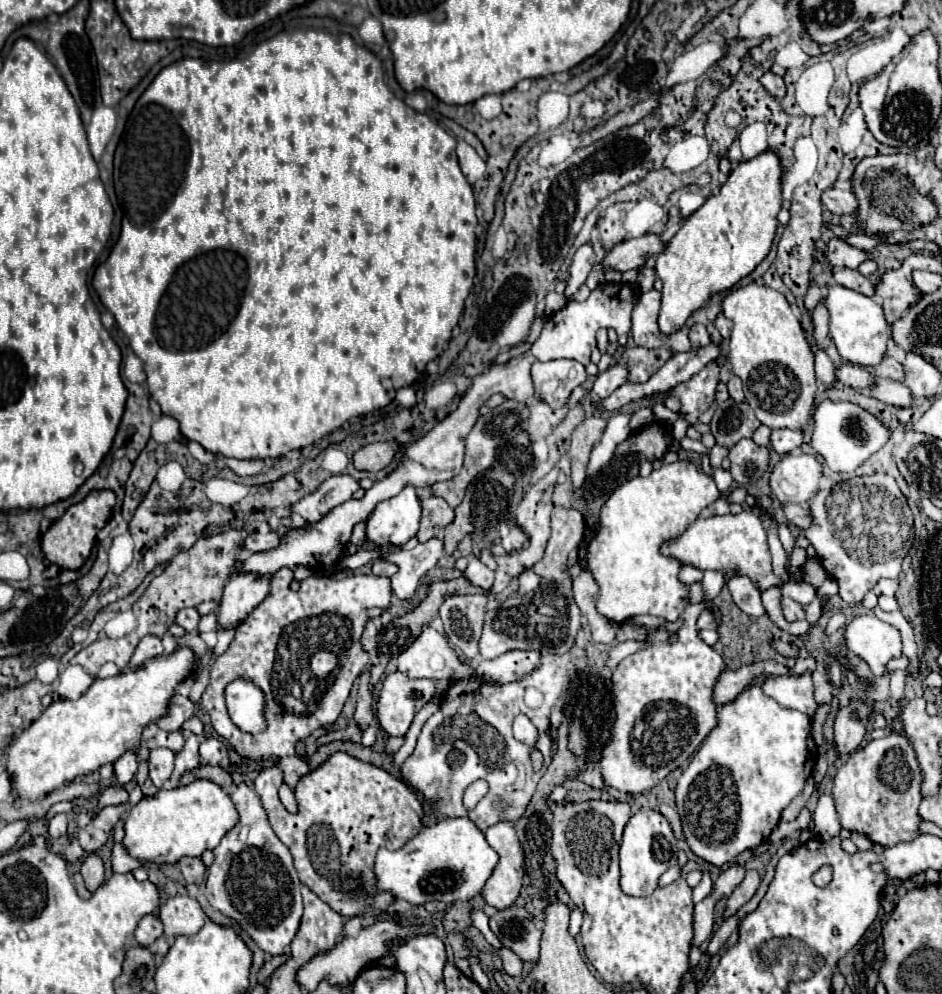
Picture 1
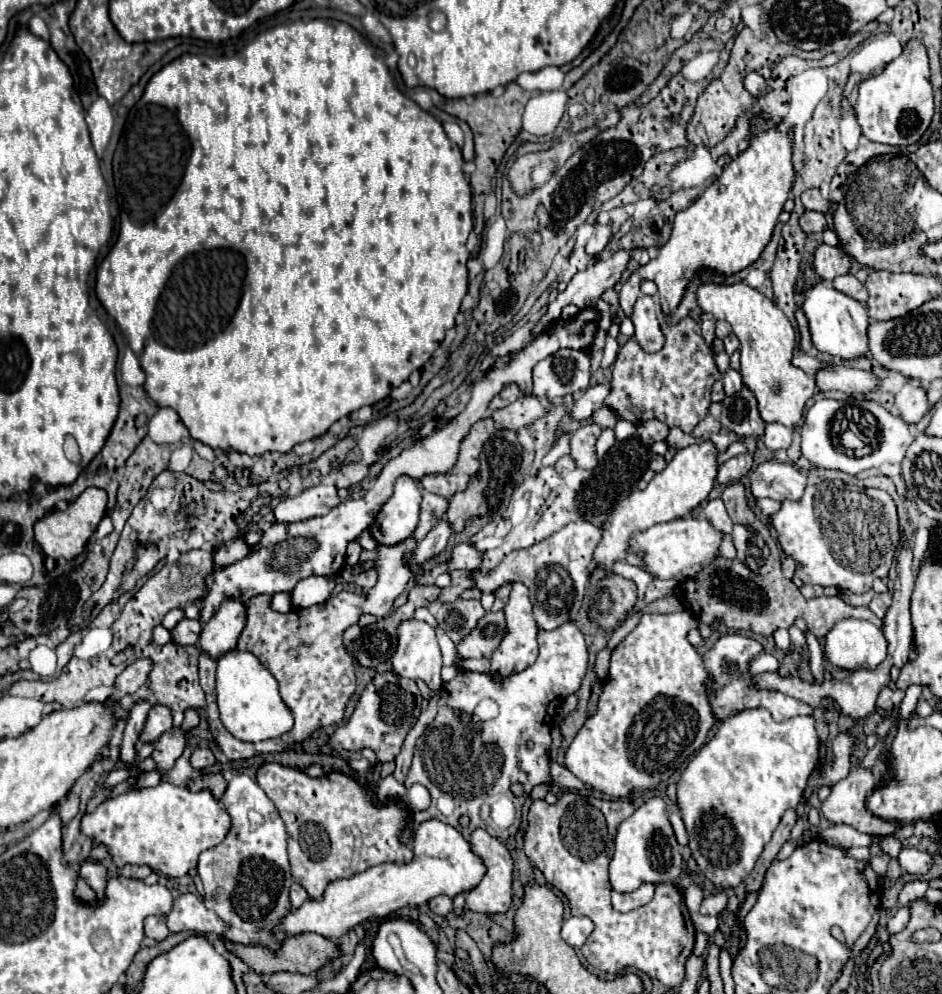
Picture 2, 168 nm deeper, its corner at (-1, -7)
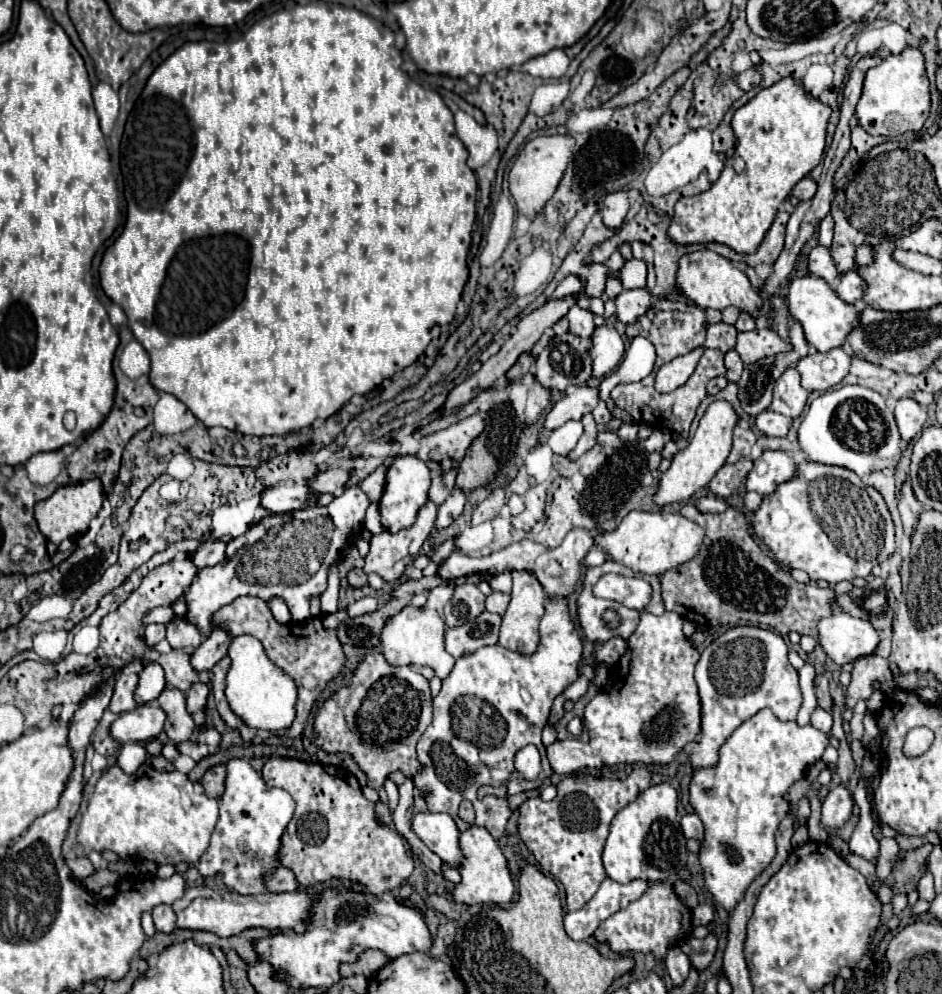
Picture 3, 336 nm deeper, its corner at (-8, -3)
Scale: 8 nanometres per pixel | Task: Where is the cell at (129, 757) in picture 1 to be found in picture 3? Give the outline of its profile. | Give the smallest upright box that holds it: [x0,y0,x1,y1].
[134,662,166,704]

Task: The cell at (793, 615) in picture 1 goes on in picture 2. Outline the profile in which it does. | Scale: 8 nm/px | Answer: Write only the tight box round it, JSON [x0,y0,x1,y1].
[693,482,883,640]

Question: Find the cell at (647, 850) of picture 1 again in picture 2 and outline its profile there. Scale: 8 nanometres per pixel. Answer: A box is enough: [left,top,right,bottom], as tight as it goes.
[609,798,681,892]

